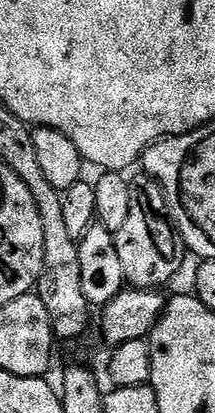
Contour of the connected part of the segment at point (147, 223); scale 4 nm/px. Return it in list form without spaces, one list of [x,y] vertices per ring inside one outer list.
[[[138,203],[131,204],[124,227],[113,234],[127,286],[158,291],[163,288],[161,285],[168,284],[181,271],[184,246],[173,224],[165,216],[162,217],[149,213]]]

